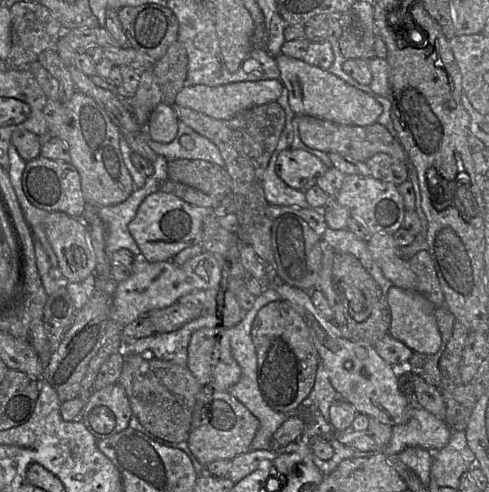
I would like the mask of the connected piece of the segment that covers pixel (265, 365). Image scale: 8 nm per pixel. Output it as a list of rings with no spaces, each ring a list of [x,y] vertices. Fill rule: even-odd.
[[[284,300],[263,306],[252,326],[252,339],[258,356],[258,377],[262,395],[275,411],[296,414],[309,397],[321,363],[310,328],[304,319]]]

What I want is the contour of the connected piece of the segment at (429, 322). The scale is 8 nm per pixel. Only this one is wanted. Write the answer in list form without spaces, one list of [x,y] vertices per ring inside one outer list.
[[[395,286],[389,288],[386,299],[391,310],[389,334],[404,343],[413,352],[435,354],[441,346],[435,306],[417,291],[407,291]]]

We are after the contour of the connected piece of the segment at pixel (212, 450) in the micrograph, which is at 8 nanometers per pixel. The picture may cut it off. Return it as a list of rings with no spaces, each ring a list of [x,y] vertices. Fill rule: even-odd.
[[[200,386],[193,409],[187,445],[202,466],[216,460],[232,460],[251,450],[252,441],[259,427],[260,422],[256,416],[229,391]]]

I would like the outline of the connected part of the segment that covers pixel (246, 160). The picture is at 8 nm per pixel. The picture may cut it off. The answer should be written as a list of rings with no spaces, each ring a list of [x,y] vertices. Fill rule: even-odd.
[[[277,101],[255,106],[244,110],[229,120],[218,120],[190,108],[173,104],[172,109],[177,119],[198,134],[212,141],[224,160],[224,166],[232,179],[232,197],[236,206],[236,216],[239,228],[236,236],[239,241],[241,262],[249,276],[256,278],[264,287],[272,287],[282,281],[277,274],[277,265],[273,252],[273,223],[274,220],[268,216],[269,203],[263,190],[263,174],[272,156],[277,152],[278,141],[286,123],[286,113]]]

